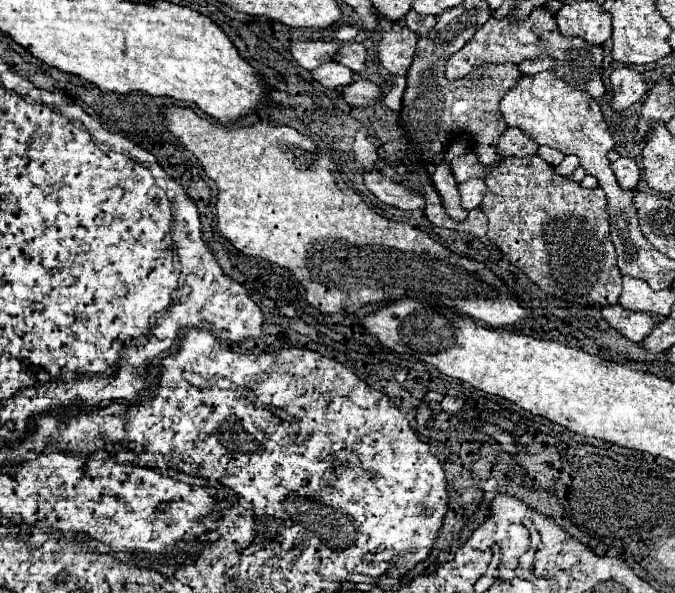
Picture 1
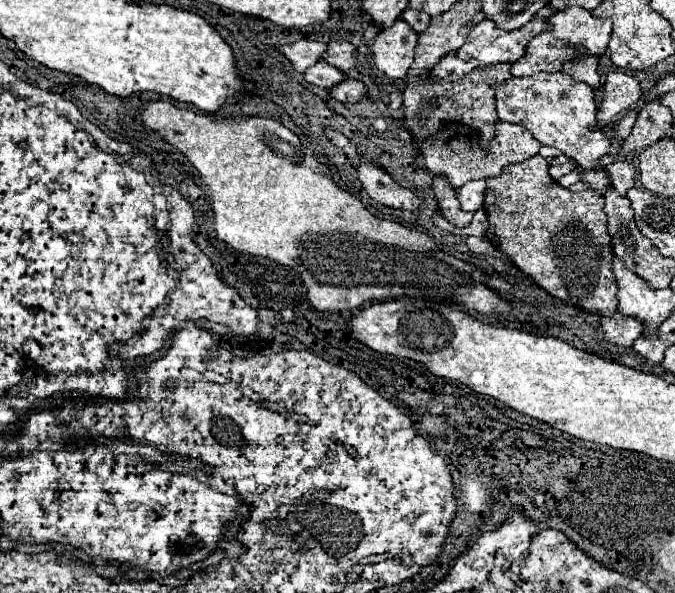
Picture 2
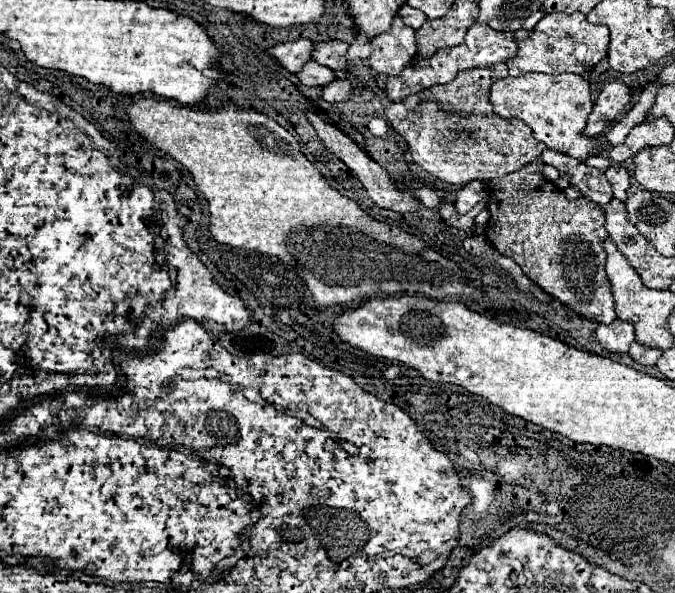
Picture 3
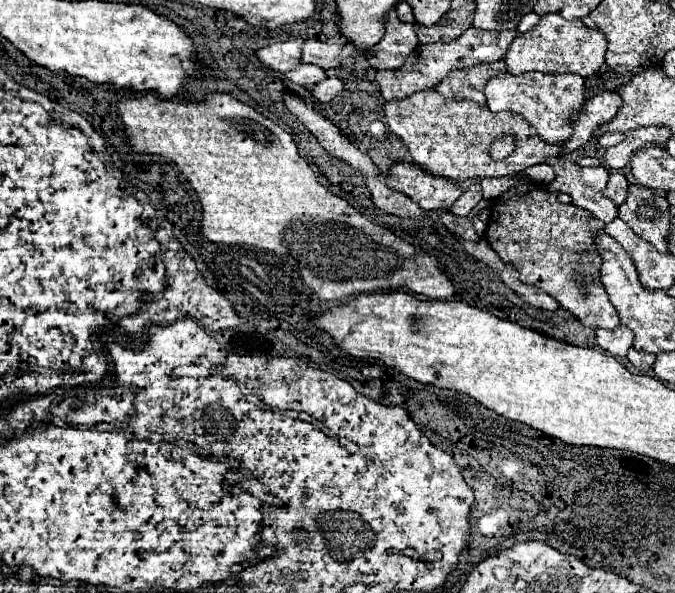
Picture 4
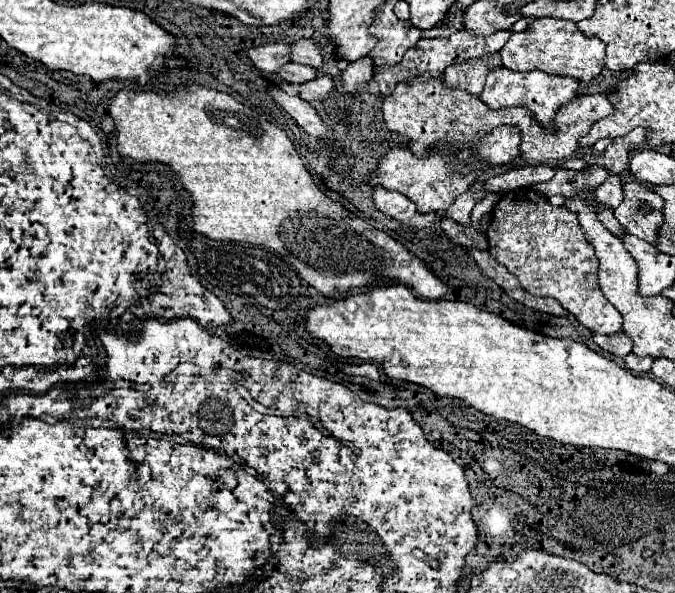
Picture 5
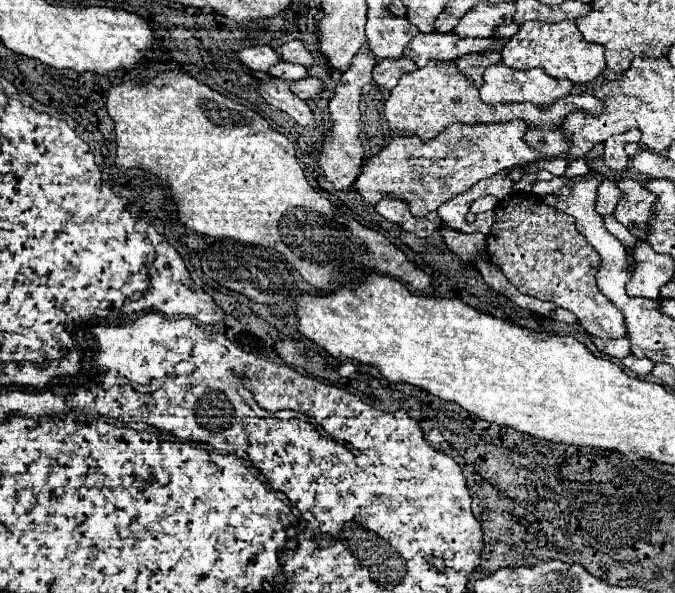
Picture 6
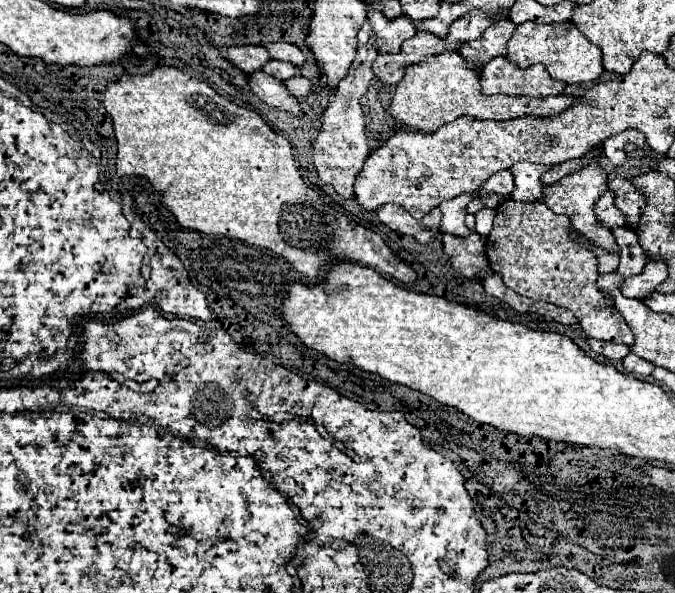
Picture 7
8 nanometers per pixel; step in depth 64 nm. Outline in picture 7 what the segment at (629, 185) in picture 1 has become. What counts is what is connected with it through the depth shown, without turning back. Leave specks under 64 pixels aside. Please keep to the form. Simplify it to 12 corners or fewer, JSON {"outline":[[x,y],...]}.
{"outline":[[610,192],[596,202],[598,224],[608,230],[626,226]]}

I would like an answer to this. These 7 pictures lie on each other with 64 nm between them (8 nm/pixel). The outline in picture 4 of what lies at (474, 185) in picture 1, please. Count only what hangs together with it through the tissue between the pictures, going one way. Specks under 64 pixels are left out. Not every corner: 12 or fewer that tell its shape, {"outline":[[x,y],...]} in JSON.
{"outline":[[478,182],[454,202],[454,216],[466,218],[480,200]]}

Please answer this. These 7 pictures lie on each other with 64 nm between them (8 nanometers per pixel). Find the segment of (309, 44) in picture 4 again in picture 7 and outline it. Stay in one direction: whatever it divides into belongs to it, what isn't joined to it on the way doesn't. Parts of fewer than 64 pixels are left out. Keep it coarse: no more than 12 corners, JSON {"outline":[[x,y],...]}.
{"outline":[[268,42],[268,54],[294,66],[304,62],[298,46],[286,42]]}

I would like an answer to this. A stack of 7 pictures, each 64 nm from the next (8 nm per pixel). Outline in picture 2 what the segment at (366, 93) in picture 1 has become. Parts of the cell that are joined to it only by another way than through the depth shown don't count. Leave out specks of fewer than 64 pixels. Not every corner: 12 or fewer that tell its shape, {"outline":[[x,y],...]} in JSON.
{"outline":[[346,78],[330,96],[338,102],[354,104],[366,96],[362,82]]}

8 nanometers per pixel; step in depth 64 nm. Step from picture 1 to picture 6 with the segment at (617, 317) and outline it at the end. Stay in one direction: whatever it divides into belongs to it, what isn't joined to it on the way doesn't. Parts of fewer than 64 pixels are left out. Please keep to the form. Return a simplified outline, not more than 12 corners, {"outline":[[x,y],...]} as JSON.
{"outline":[[594,338],[596,348],[610,358],[630,354],[628,338],[604,340]]}

